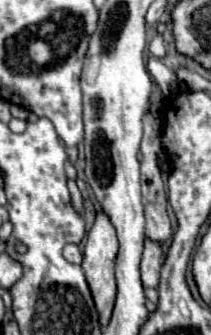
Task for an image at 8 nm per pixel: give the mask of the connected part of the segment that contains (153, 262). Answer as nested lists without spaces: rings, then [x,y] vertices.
[[[146,237],[144,253],[142,253],[142,261],[140,261],[140,273],[142,273],[144,287],[158,287],[162,255],[164,255],[162,245],[158,245],[158,241],[150,241]]]

